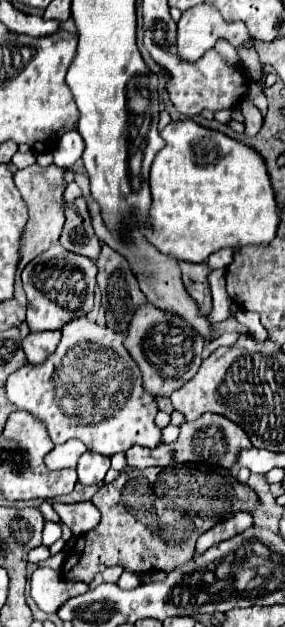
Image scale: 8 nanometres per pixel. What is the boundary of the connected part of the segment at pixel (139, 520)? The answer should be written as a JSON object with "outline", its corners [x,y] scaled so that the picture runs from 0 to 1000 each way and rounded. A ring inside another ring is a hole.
{"outline":[[[628,738],[628,742],[593,742],[593,745],[523,745],[523,748],[460,748],[439,745],[425,758],[361,774],[319,796],[333,809],[354,815],[354,834],[291,850],[263,863],[263,869],[242,876],[228,901],[221,901],[221,917],[228,927],[270,930],[298,927],[319,930],[326,920],[375,904],[425,901],[446,914],[530,914],[530,911],[600,911],[656,895],[677,892],[684,882],[684,863],[691,856],[761,837],[768,831],[789,831],[796,825],[818,825],[839,815],[888,815],[916,805],[902,786],[860,774],[839,770],[804,751],[782,751],[768,745],[733,745],[712,738]]]}

